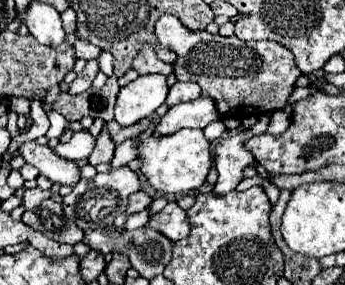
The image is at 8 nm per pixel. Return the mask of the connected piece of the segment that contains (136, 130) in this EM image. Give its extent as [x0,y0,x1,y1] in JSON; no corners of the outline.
[106,117,150,145]

